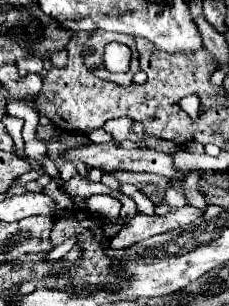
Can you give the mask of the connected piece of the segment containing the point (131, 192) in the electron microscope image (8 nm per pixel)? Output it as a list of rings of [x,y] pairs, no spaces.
[[[124,184],[121,185],[120,190],[135,201],[137,210],[139,212],[145,213],[147,215],[154,214],[154,204],[152,203],[152,201],[135,186],[133,186],[132,184]]]

